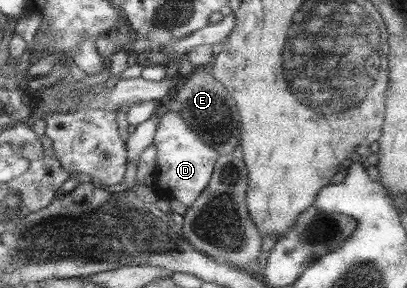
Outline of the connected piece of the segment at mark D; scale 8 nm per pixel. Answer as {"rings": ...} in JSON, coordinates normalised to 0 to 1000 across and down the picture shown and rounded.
{"rings":[[[413,385],[391,413],[376,503],[383,507],[386,538],[371,649],[391,684],[410,681],[450,715],[472,715],[523,604],[536,528],[479,465],[440,385]]]}

